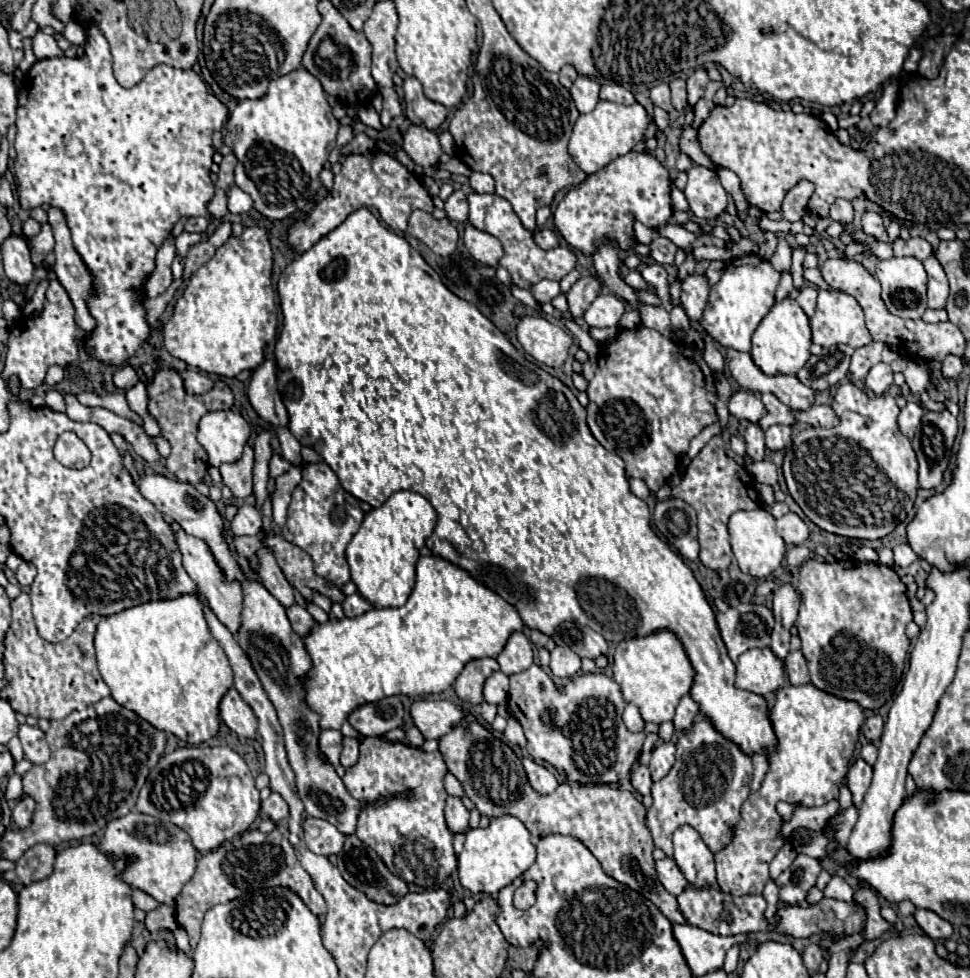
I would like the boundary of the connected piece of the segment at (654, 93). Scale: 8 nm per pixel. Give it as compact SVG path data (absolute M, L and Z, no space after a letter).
M664 81L656 83L656 85L650 89L650 99L652 99L652 103L654 103L656 107L667 111L671 122L674 122L681 115L680 112L672 107L672 103L670 103L670 87L668 87L668 83L664 83Z

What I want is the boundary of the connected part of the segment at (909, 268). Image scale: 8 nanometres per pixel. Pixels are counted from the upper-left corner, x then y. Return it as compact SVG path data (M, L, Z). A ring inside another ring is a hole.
M890 257L876 265L886 307L902 319L918 319L926 311L926 271L914 257Z

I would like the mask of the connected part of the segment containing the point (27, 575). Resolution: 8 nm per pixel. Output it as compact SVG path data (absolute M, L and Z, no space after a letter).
M22 561L22 565L20 565L20 567L18 567L18 571L16 571L16 579L18 579L20 587L28 589L28 587L32 585L34 577L36 577L36 567L34 567L32 563L26 563L26 561Z

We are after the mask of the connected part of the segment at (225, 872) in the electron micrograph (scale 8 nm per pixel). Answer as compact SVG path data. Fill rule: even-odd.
M276 825L272 833L260 833L258 829L250 829L234 839L222 843L214 853L202 855L196 865L194 877L182 887L180 895L176 897L176 921L180 927L186 929L190 937L190 947L194 949L200 939L200 927L204 913L218 903L228 903L246 891L256 891L264 887L290 887L296 891L302 901L310 907L314 915L326 913L326 903L320 891L314 887L314 881L304 871L294 855L294 847L288 841L288 827Z

